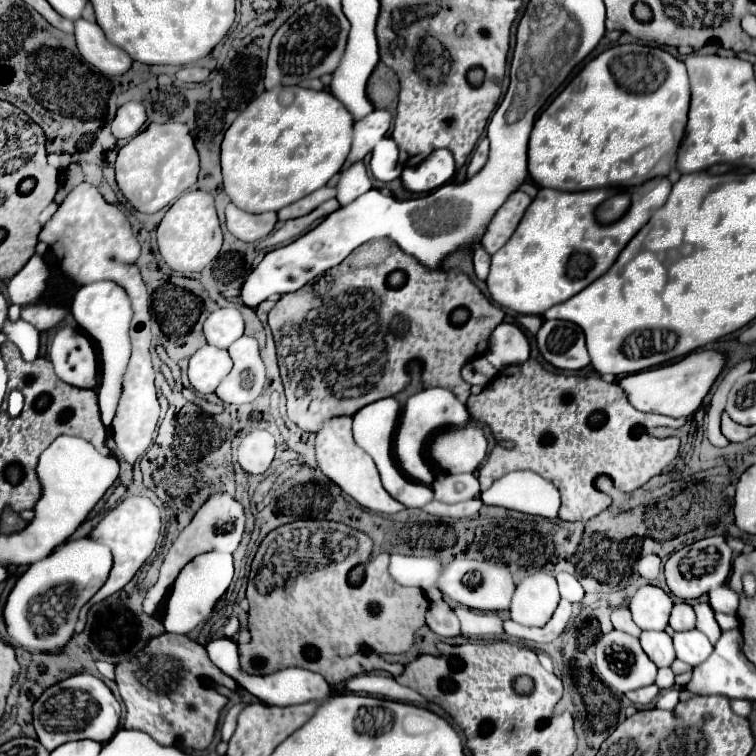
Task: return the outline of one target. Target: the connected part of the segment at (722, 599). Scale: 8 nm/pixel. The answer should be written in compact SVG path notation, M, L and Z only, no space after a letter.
M727 583L719 585L717 589L709 591L709 603L713 607L713 611L717 613L727 613L727 615L737 615L737 607L739 607L739 593L733 591Z

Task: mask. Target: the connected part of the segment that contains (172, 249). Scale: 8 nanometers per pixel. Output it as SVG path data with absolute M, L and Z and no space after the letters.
M189 191L183 197L179 197L157 227L157 245L163 259L167 259L167 265L173 271L179 271L179 273L203 271L203 267L219 255L219 249L223 245L223 233L219 227L211 193Z

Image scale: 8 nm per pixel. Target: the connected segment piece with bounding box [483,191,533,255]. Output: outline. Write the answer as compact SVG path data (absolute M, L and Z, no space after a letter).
M517 191L513 193L513 197L507 199L507 203L497 211L493 221L489 223L489 229L483 237L483 247L487 249L487 253L497 253L509 241L531 201L533 199L523 191Z

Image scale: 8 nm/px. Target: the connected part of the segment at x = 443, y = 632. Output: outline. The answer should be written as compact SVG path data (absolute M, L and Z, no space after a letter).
M437 601L437 603L429 605L427 625L433 633L437 633L441 637L457 637L459 635L459 619L445 601Z

